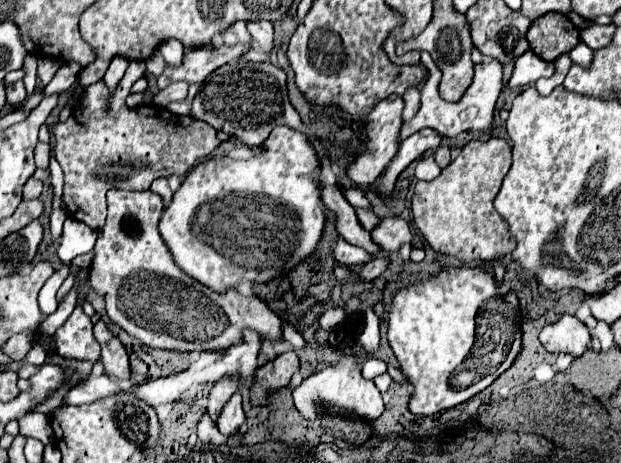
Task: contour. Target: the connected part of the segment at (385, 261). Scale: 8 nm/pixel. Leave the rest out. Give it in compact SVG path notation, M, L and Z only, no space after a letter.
M375 258L375 260L371 260L369 264L365 264L363 266L363 270L359 272L359 276L363 278L363 280L373 280L373 278L377 278L379 274L383 274L387 268L389 268L389 258Z

